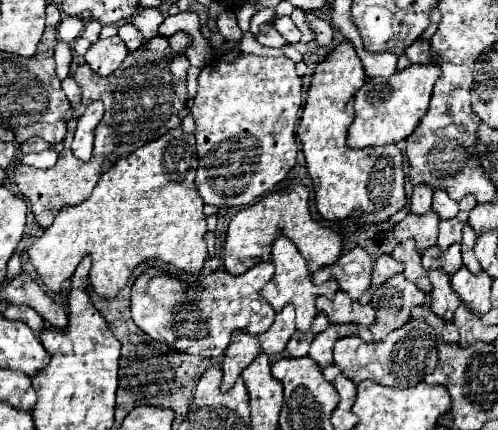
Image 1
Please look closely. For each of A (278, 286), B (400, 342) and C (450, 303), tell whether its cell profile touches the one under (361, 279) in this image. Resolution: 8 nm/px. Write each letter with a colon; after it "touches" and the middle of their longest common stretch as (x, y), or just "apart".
A: touches (324, 282)
B: apart
C: apart

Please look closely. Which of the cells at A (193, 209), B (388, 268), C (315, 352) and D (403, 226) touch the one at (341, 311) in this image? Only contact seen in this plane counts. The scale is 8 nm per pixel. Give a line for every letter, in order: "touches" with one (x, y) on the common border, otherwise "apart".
A: apart
B: apart
C: touches (349, 322)
D: apart

